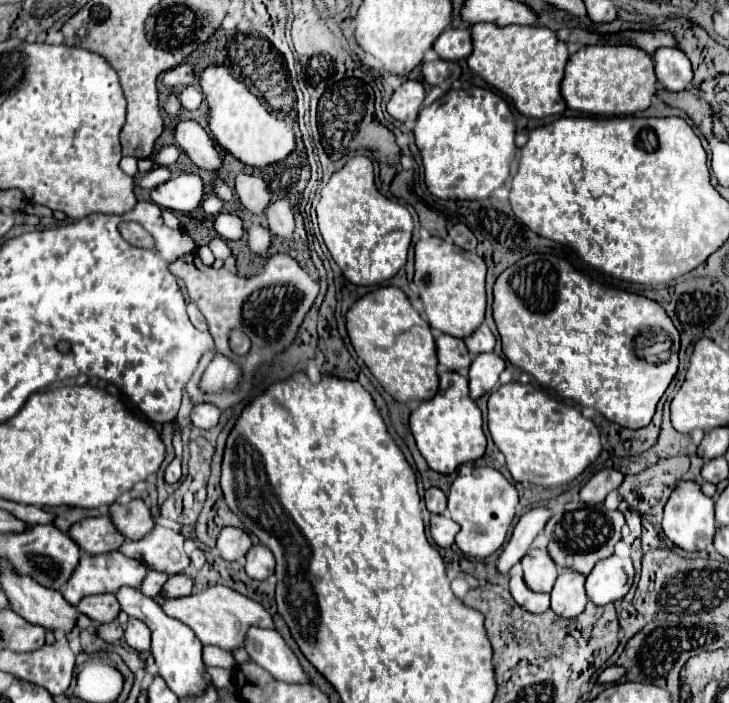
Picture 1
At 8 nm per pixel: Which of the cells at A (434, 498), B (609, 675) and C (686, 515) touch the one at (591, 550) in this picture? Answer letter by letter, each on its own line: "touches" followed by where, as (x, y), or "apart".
A: apart
B: apart
C: apart

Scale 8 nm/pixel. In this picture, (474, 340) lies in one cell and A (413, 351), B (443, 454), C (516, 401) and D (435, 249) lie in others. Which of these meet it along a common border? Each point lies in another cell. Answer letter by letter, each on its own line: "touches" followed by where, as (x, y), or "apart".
A: apart
B: apart
C: apart
D: touches (473, 332)

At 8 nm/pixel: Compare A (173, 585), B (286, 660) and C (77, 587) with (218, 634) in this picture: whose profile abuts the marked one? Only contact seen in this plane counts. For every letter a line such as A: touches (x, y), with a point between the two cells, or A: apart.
A: touches (173, 597)
B: touches (256, 626)
C: touches (144, 579)

